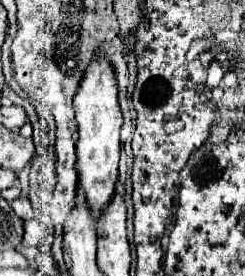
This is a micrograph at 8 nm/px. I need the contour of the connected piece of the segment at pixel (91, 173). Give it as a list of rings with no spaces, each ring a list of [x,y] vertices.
[[[98,52],[88,68],[84,70],[84,76],[78,84],[78,90],[74,94],[74,114],[78,122],[80,140],[76,144],[76,170],[78,170],[78,182],[84,188],[86,202],[98,218],[100,210],[104,210],[104,204],[110,202],[114,194],[114,186],[118,182],[118,158],[120,158],[120,126],[122,126],[122,112],[118,104],[118,84],[116,84],[116,72],[114,66],[104,58],[102,52]]]

